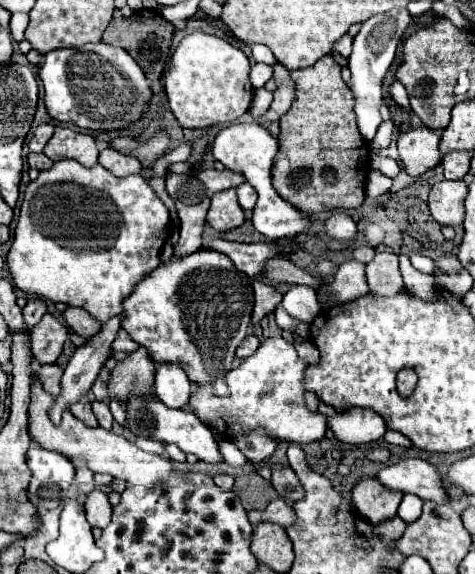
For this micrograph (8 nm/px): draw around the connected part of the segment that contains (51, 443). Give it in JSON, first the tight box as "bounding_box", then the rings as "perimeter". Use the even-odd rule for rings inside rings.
{"bounding_box":[29,379,177,487],"perimeter":[[[33,379],[33,385],[31,385],[31,395],[33,395],[33,399],[31,399],[31,405],[29,405],[29,433],[35,441],[39,441],[39,445],[43,449],[57,451],[57,453],[63,453],[67,457],[85,461],[85,465],[93,473],[107,473],[115,479],[127,481],[133,487],[149,487],[149,485],[155,485],[159,481],[173,481],[177,477],[175,475],[177,465],[171,459],[165,459],[165,457],[155,455],[155,453],[141,451],[135,443],[127,441],[123,435],[115,435],[111,431],[105,431],[103,427],[91,429],[85,423],[81,423],[79,419],[75,419],[71,415],[71,411],[63,413],[61,425],[53,425],[49,415],[47,415],[51,403],[53,403],[53,397],[47,395],[39,387],[39,381],[35,381],[35,379]]]}

